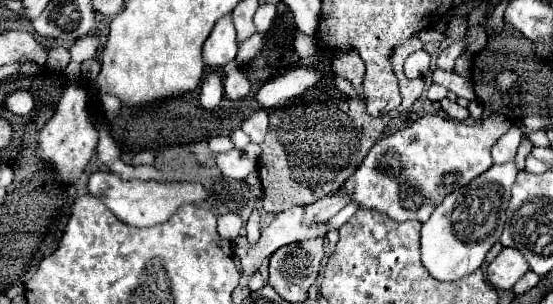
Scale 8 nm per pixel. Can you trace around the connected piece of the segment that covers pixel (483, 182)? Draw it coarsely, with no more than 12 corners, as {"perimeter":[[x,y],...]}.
{"perimeter":[[516,159],[450,193],[422,225],[422,265],[456,281],[502,235]]}

